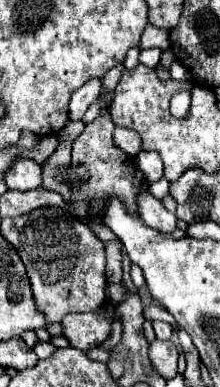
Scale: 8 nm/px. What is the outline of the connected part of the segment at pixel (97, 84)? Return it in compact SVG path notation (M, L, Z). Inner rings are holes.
M95 77L93 81L87 81L81 89L77 89L71 97L71 111L69 111L71 119L79 121L89 109L89 105L101 95L101 91L103 91L103 79L99 77Z

